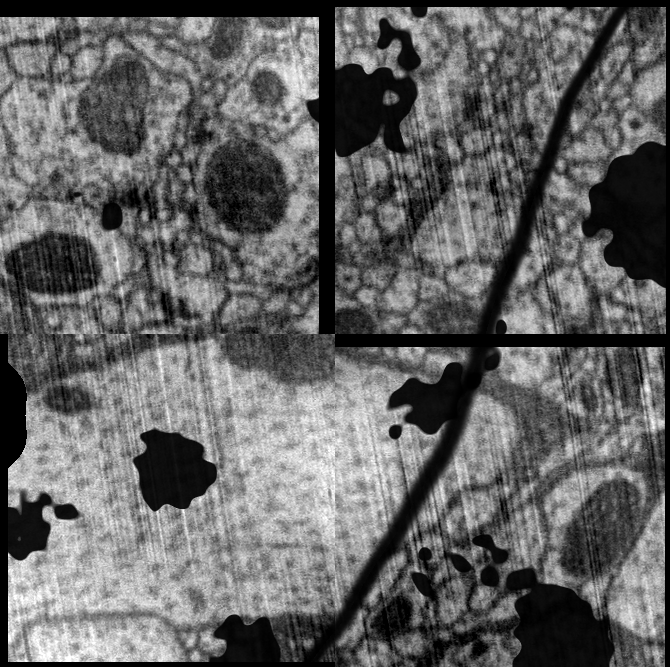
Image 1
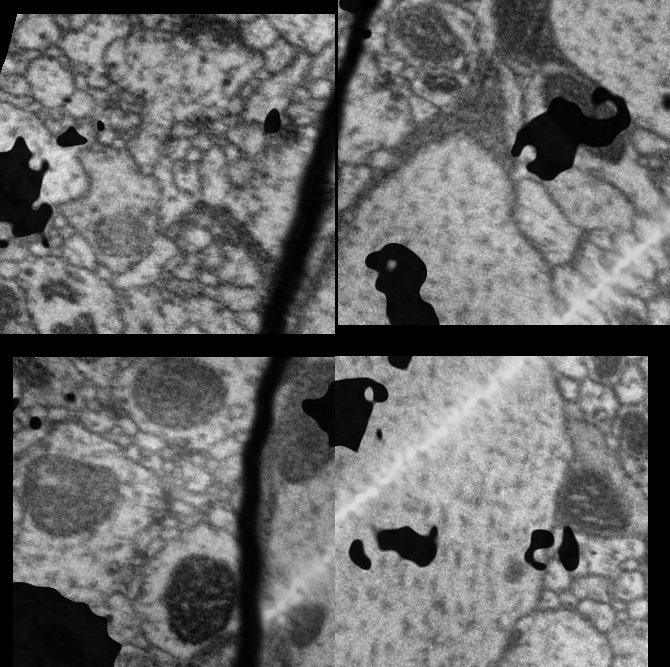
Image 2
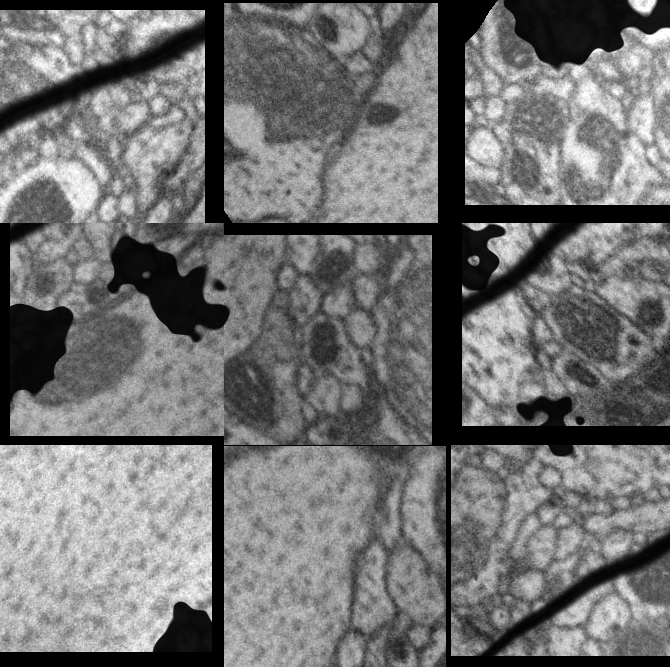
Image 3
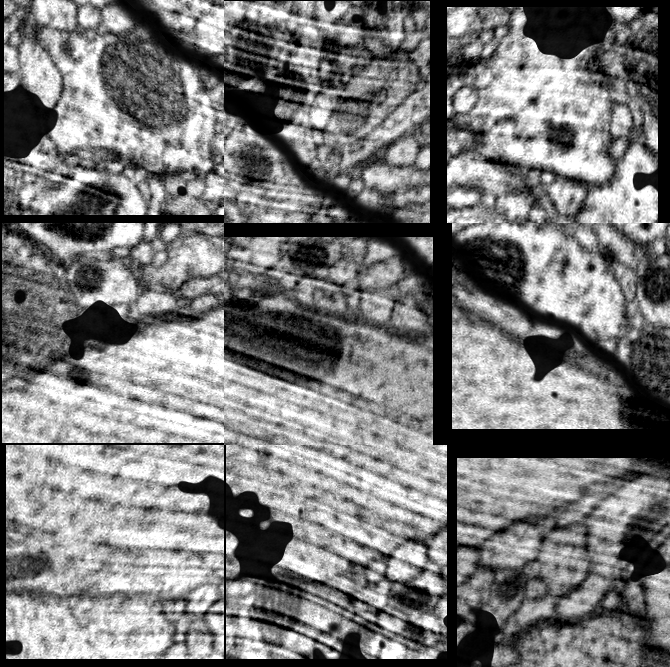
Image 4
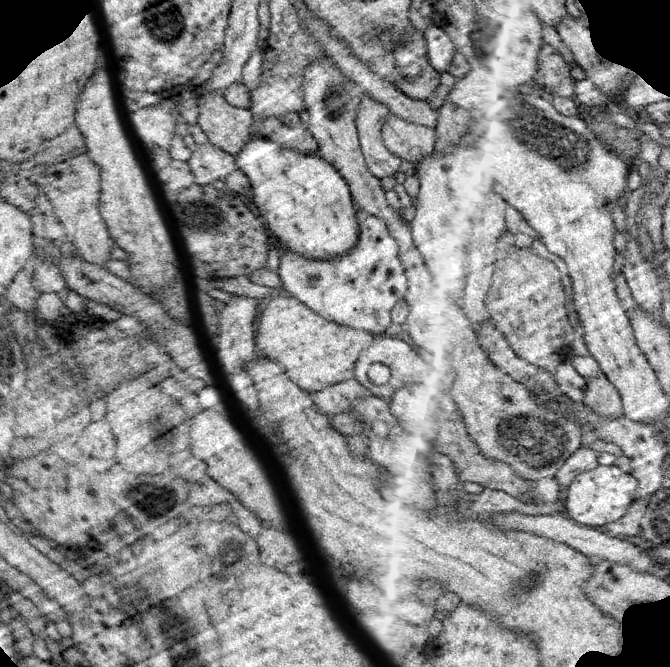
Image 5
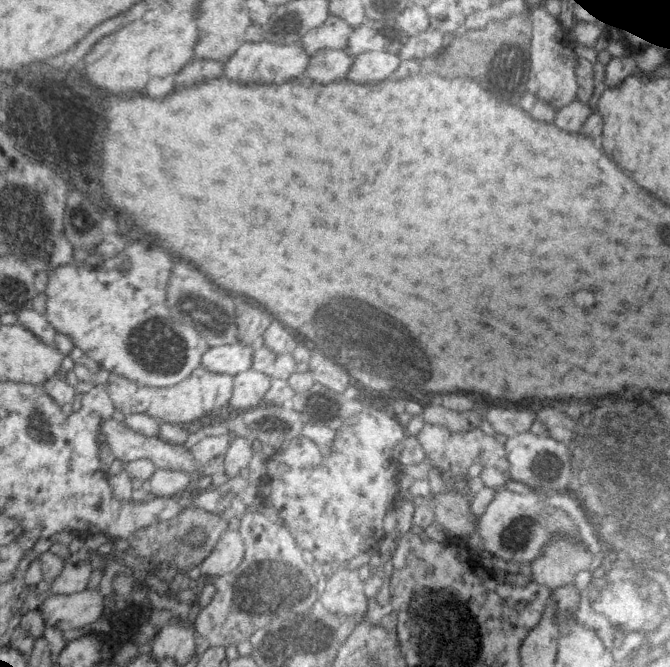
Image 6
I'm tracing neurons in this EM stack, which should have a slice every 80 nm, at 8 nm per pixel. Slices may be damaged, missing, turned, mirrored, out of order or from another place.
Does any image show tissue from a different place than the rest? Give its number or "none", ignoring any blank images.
5

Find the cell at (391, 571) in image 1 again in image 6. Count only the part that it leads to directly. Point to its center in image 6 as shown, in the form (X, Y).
(372, 64)

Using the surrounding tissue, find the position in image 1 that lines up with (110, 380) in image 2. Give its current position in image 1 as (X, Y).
(237, 119)

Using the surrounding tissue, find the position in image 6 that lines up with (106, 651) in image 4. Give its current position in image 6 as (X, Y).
(655, 124)

